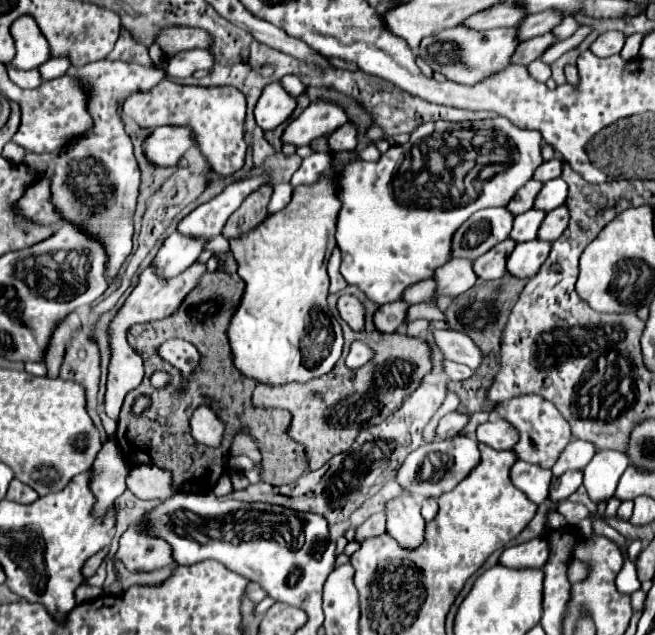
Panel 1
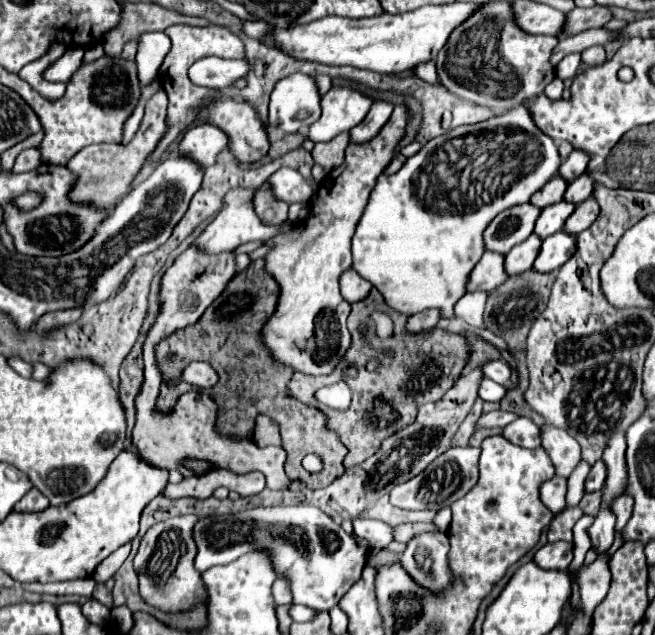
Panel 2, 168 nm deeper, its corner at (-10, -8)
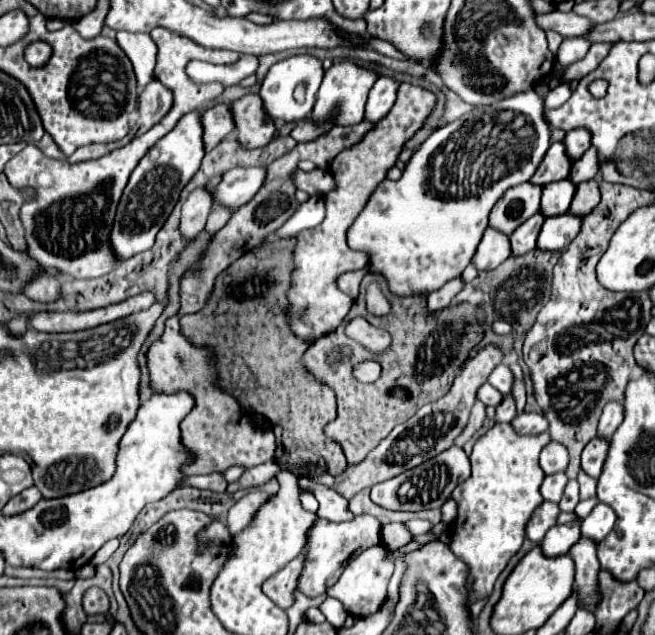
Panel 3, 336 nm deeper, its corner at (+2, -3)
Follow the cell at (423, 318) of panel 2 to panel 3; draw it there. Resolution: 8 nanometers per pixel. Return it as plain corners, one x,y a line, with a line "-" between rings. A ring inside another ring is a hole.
462,277
450,279
448,283
444,283
444,287
440,287
440,291
432,291
432,295
428,295
428,309
438,311
438,309
448,307
450,301
454,299
454,295
462,291
462,287
464,287
464,279

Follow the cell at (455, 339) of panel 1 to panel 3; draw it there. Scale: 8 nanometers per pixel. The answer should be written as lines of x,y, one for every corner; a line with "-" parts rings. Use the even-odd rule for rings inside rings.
498,365
492,371
492,375
488,377
488,383
492,387
496,387
502,395
510,395
512,393
512,385
514,385
514,375
512,375
508,365

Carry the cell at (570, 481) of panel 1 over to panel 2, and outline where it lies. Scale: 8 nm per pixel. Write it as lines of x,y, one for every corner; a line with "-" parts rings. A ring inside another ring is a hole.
598,460
592,468
590,468
590,474
588,474
588,480
586,480
586,492
596,492
604,486
604,480
606,480
606,466
602,460

